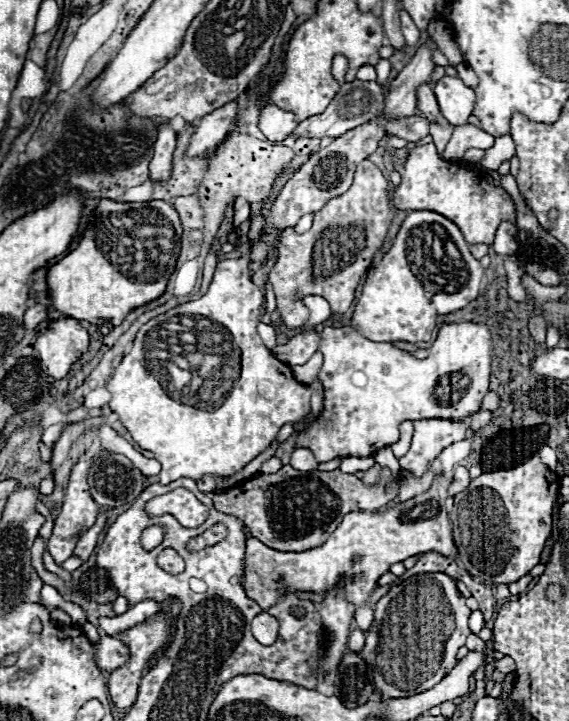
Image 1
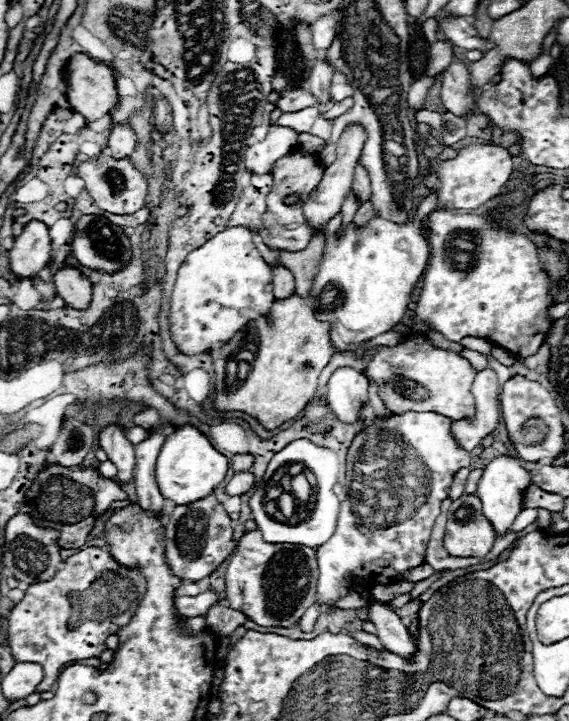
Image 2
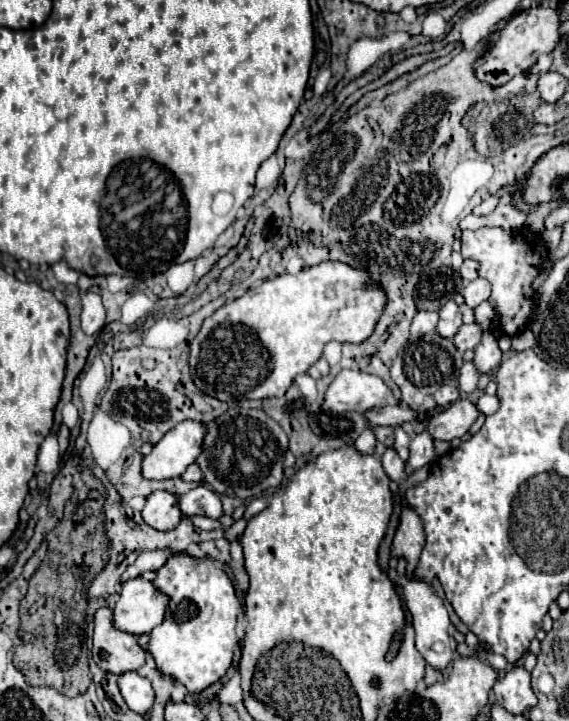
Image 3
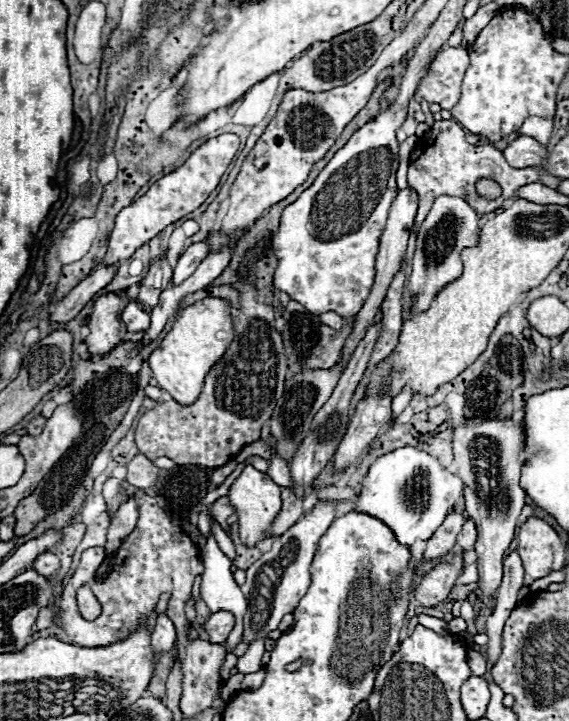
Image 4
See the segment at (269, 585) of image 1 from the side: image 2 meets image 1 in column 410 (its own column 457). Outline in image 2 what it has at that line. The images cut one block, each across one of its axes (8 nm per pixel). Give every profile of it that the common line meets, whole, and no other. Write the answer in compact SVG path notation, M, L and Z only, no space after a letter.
M464 494L452 502L452 506L468 506L472 508L472 516L468 522L456 520L454 512L448 512L448 524L444 532L444 548L452 556L476 556L484 558L496 540L496 530L490 520L482 514L482 502L476 494Z

